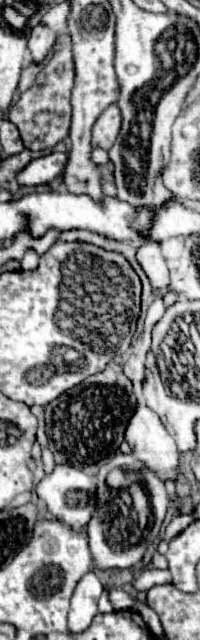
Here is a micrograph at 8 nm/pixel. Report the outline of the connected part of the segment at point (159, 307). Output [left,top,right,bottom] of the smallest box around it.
[145,296,165,328]

